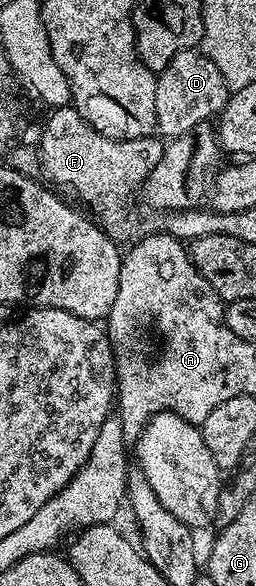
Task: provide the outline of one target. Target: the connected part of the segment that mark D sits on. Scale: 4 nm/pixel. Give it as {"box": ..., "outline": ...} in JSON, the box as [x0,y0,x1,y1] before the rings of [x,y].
{"box":[156,48,228,138],"outline":[[[189,48],[176,54],[163,72],[156,76],[156,122],[157,131],[163,137],[173,138],[191,132],[198,124],[207,123],[226,104],[228,89],[224,74],[216,67],[216,62],[208,58],[198,48]]]}

